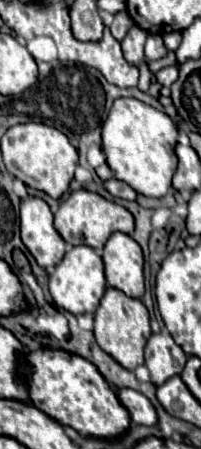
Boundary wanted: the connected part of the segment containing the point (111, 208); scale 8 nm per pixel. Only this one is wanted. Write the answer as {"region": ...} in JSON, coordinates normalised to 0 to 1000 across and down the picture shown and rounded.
{"region":[[[398,419],[378,428],[348,428],[308,445],[308,454],[269,481],[269,503],[338,543],[358,543],[358,548],[428,543],[468,557],[507,557],[557,517],[617,517],[617,521],[667,517],[667,481],[617,459],[597,459],[557,445],[527,445],[517,437],[498,437],[478,428]]]}

